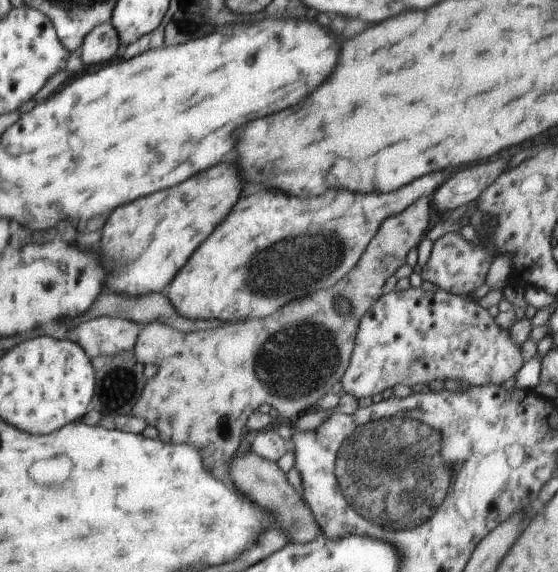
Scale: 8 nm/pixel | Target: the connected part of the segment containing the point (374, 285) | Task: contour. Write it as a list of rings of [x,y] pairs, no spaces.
[[[419,198],[401,214],[395,214],[381,224],[377,236],[349,274],[345,274],[327,290],[319,290],[303,300],[295,300],[283,306],[271,318],[245,320],[189,334],[177,332],[158,322],[142,325],[133,350],[135,358],[144,365],[159,366],[159,370],[153,377],[146,379],[143,394],[133,407],[133,414],[143,416],[151,426],[155,426],[163,442],[187,442],[199,446],[201,450],[207,450],[201,452],[207,468],[211,468],[217,478],[229,478],[229,460],[241,444],[243,428],[246,427],[249,414],[261,404],[269,404],[278,410],[280,420],[296,422],[319,398],[329,394],[331,388],[341,382],[349,366],[361,318],[382,295],[387,278],[406,263],[407,254],[426,237],[429,222],[431,198]]]

